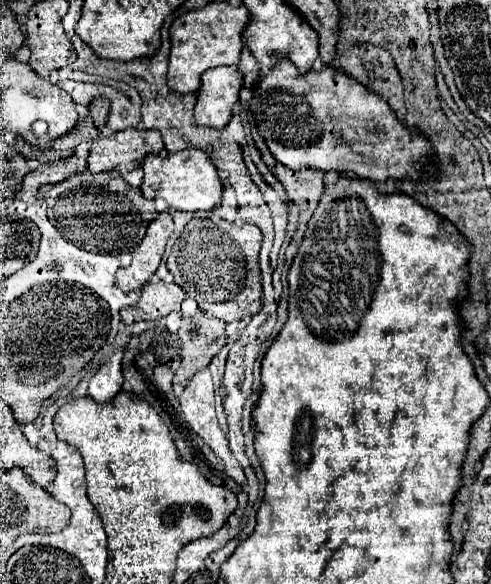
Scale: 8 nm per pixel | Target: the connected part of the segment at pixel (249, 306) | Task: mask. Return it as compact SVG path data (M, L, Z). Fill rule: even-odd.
M236 296L236 300L220 300L220 304L212 304L212 310L208 314L220 318L222 322L232 322L250 318L258 310L260 310L260 296L256 296L256 300L244 300L244 296Z

